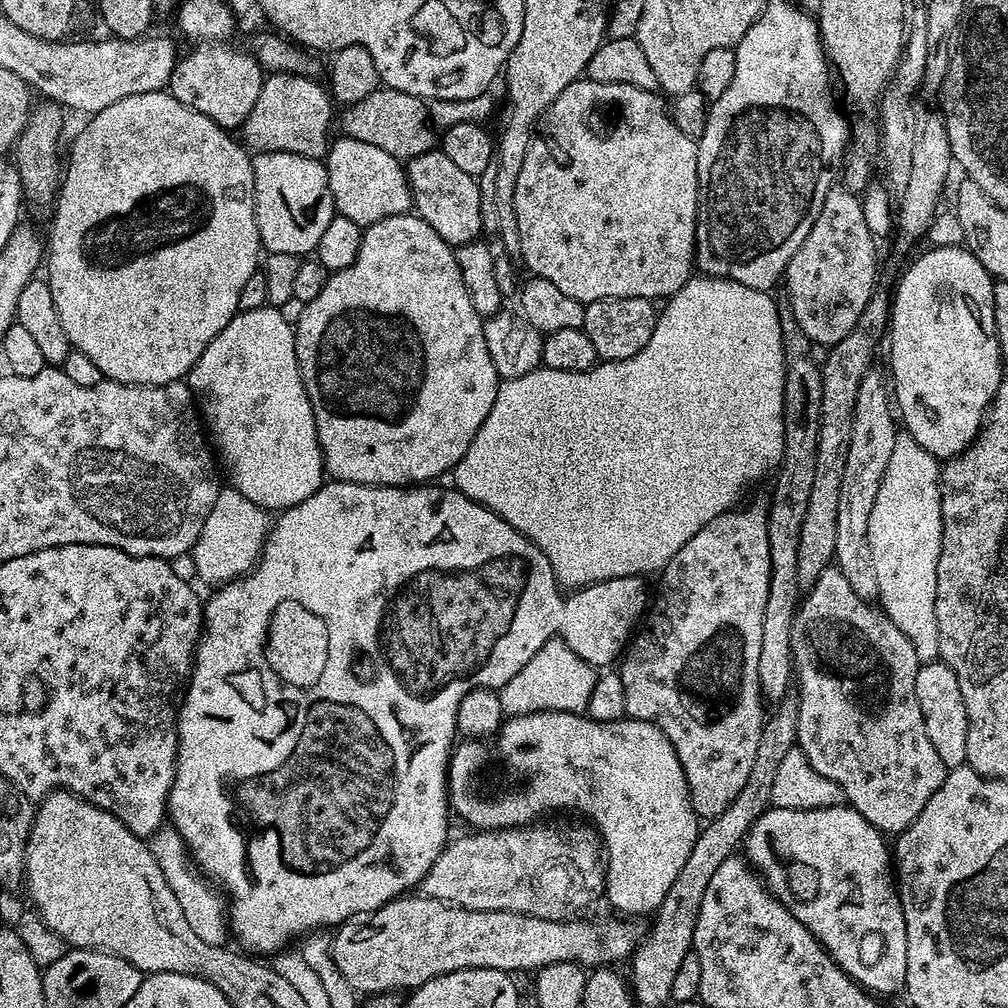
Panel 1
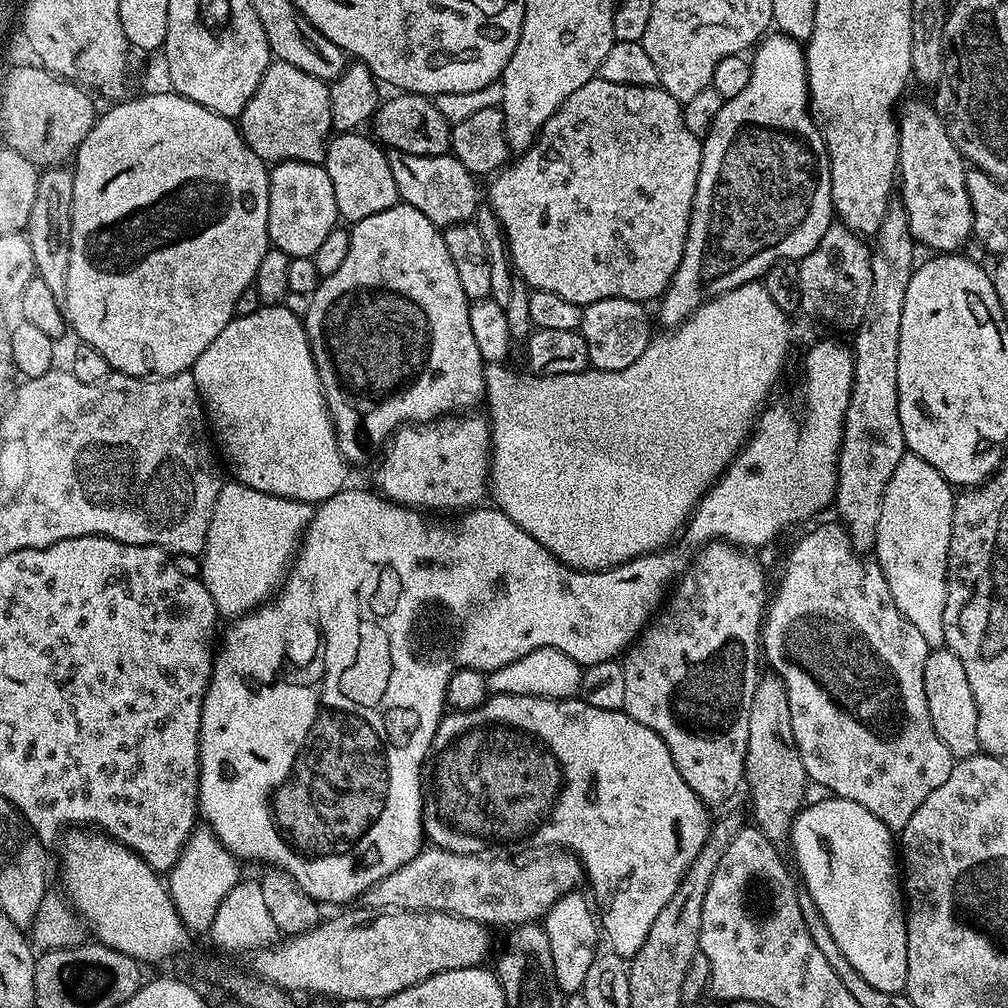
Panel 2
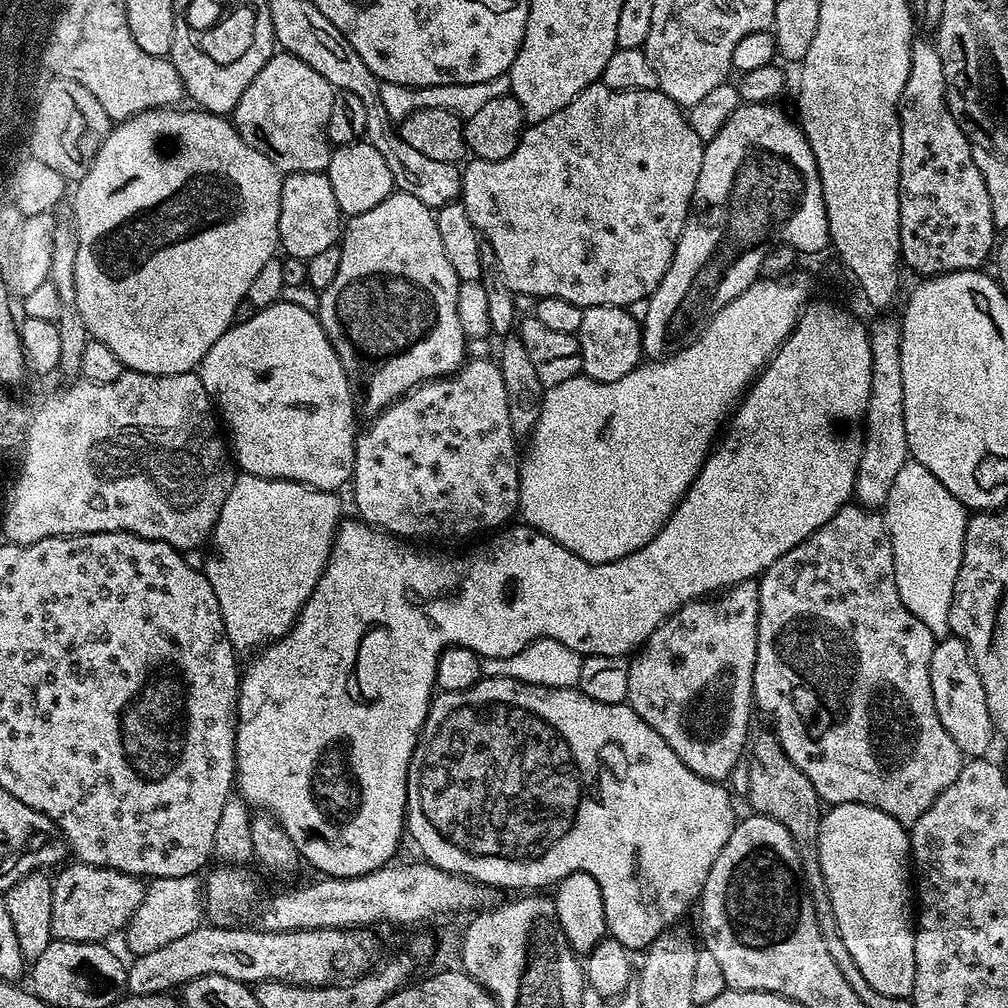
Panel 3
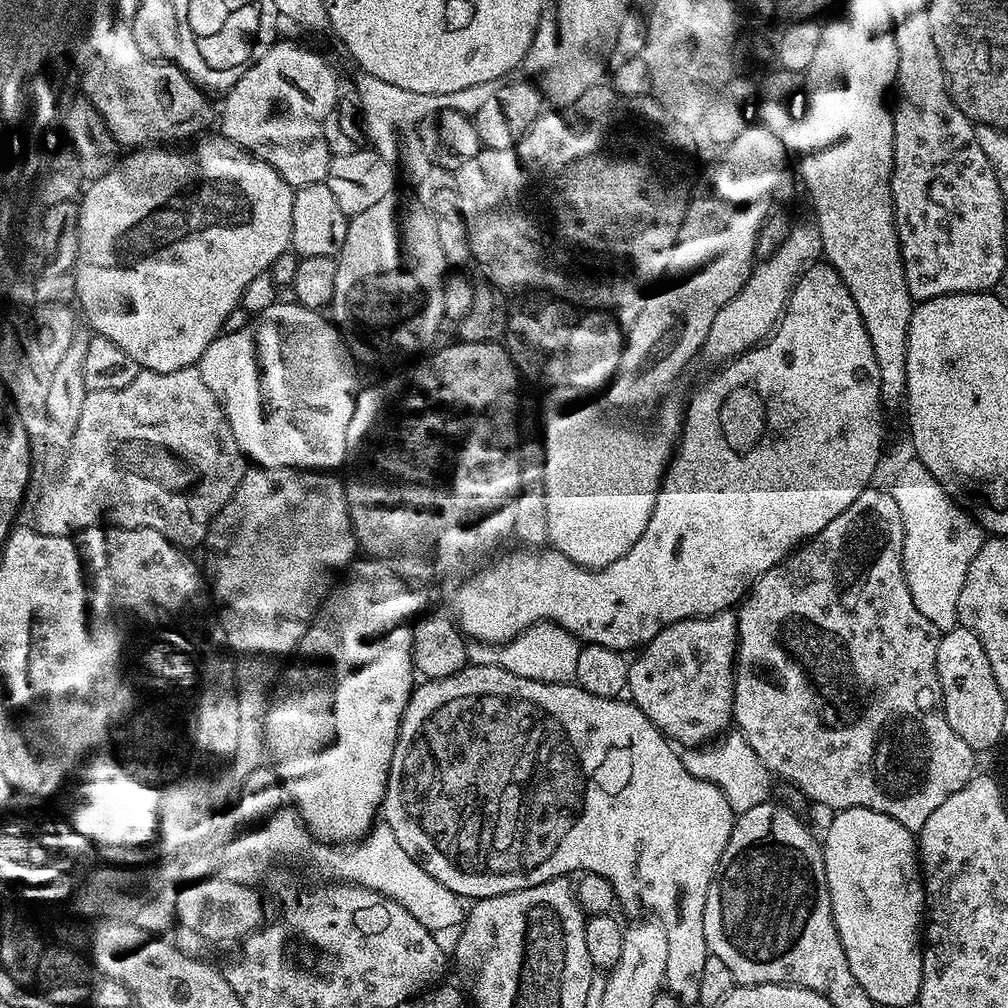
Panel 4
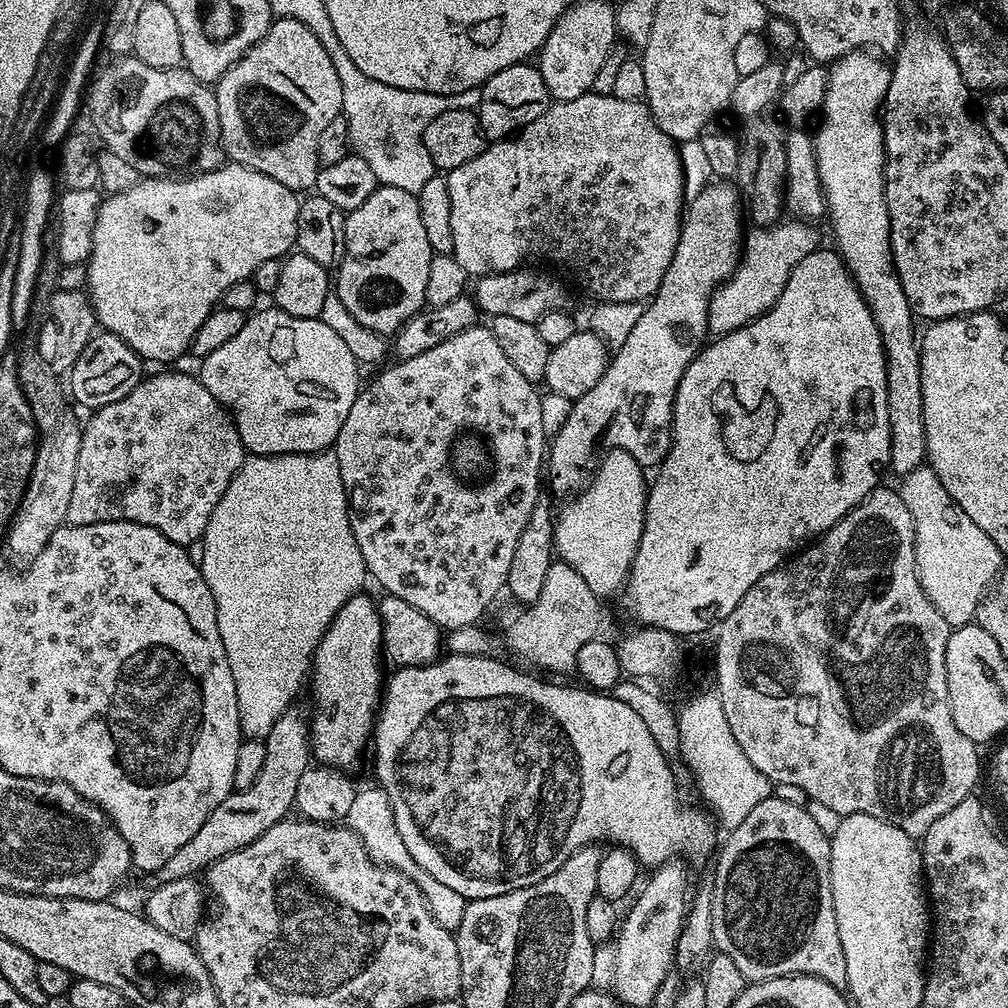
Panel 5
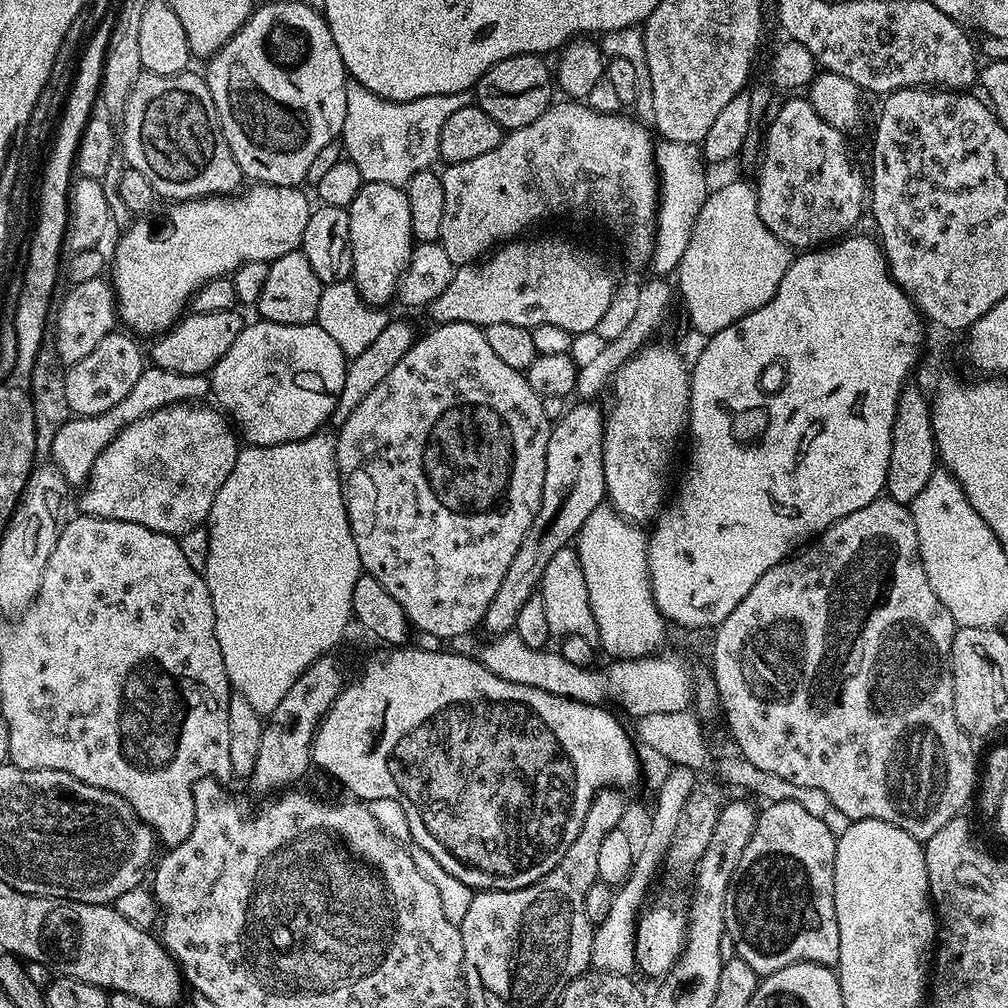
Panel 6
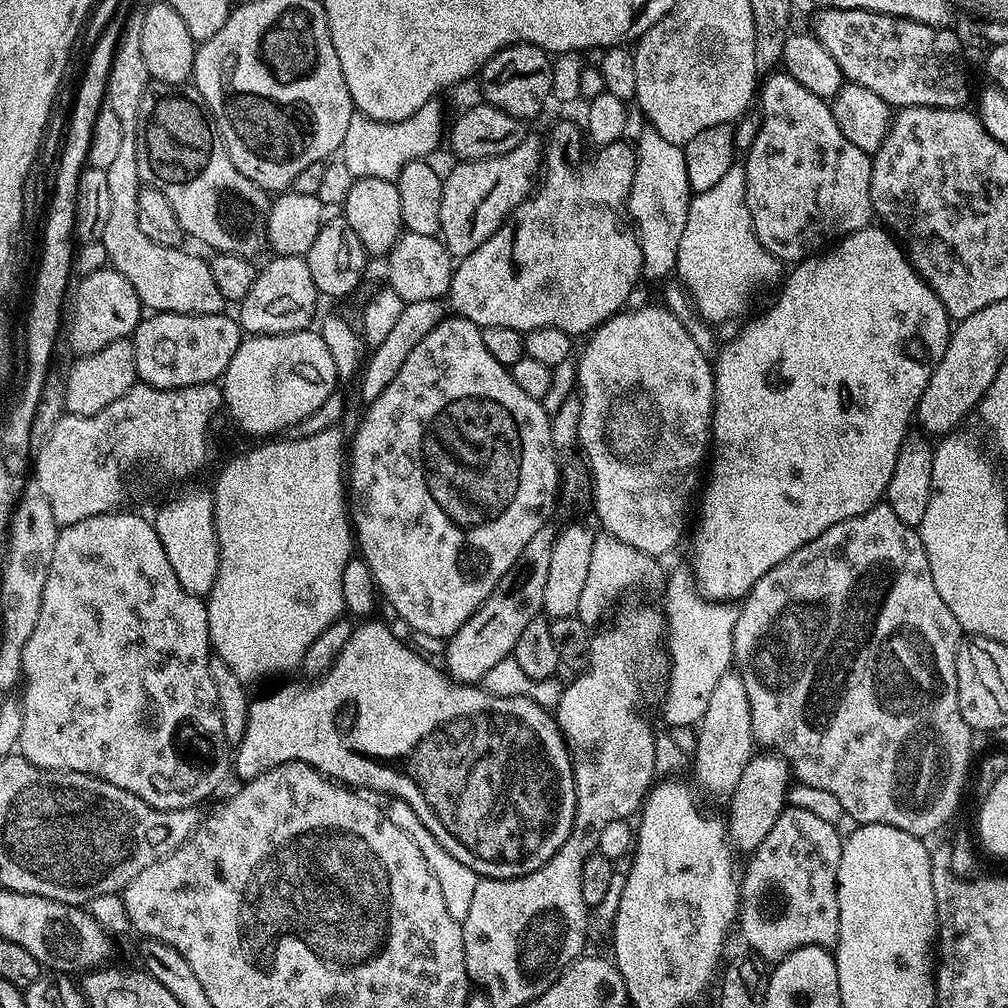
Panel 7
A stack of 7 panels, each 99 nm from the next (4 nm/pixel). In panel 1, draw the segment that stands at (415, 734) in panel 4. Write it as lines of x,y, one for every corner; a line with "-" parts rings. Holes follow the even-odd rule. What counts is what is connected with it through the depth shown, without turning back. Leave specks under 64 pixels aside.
531,712
521,716
509,716
500,725
495,736
491,738
464,738
453,747
452,755
448,757
448,803
451,811
456,812
469,824
472,830
495,830
498,828
523,828
539,821
547,812
560,812
563,808
570,811
580,811
585,821
591,822
601,841
602,852
606,857
604,870
604,896
617,913
628,918
637,918
655,913
662,898
666,898
666,890
674,878
678,878
678,870
686,866
686,858
690,858
690,850
694,850
694,842
698,838
702,824
692,808
686,774
682,770
682,762
678,762
678,754
674,750
672,740
656,724
645,720
623,718
614,721
592,720
587,714
579,712

